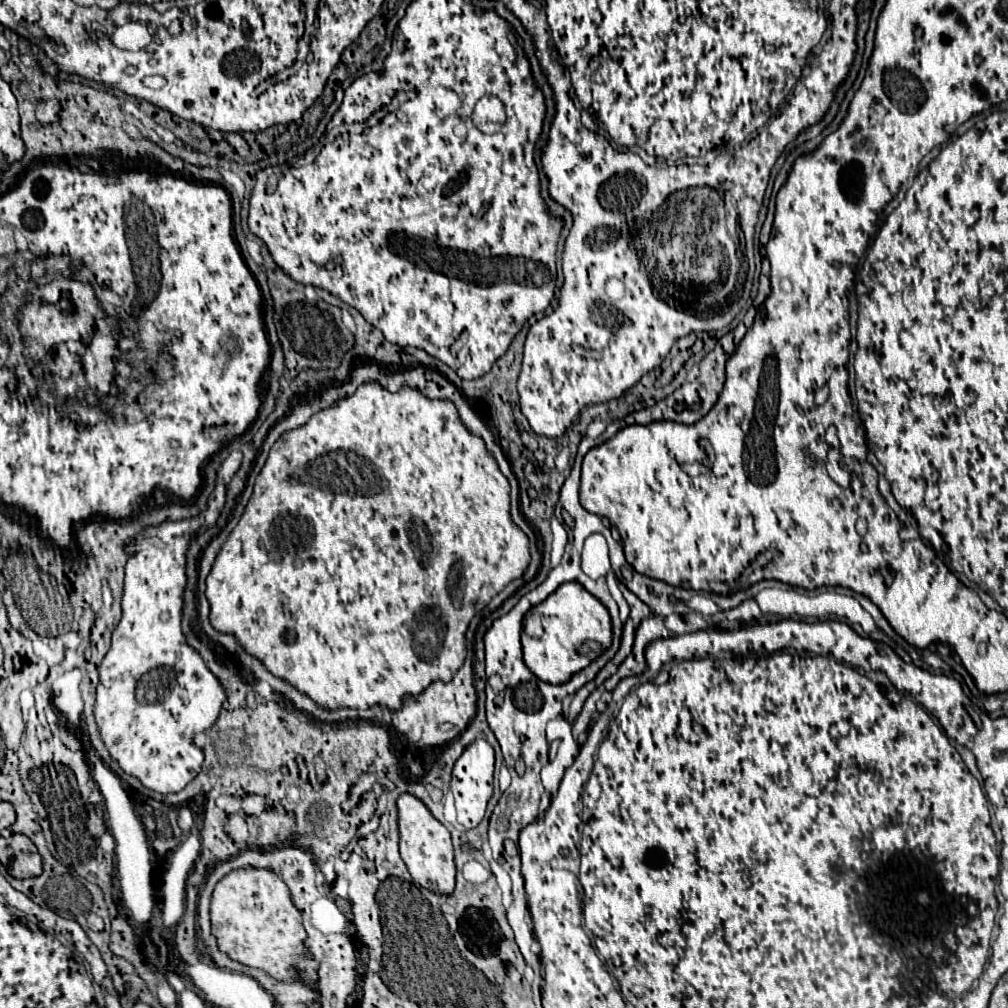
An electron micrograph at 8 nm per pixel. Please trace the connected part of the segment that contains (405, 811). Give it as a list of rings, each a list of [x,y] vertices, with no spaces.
[[[401,794],[397,800],[399,808],[399,834],[401,834],[401,858],[407,864],[413,880],[435,892],[435,894],[451,894],[455,888],[455,862],[453,862],[453,844],[449,830],[433,818],[433,814],[425,808],[421,800],[411,794]]]

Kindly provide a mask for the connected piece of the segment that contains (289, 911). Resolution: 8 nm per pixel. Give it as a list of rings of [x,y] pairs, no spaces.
[[[243,868],[227,874],[215,886],[211,898],[211,924],[219,950],[233,960],[261,968],[281,982],[293,980],[291,968],[301,968],[313,980],[317,978],[317,962],[307,956],[303,946],[307,934],[301,924],[301,914],[291,902],[289,888],[275,872]]]

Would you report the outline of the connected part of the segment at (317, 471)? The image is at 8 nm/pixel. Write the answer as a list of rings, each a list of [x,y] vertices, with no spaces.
[[[365,382],[355,394],[313,414],[303,426],[283,432],[271,446],[269,458],[255,480],[253,496],[247,502],[239,524],[215,556],[205,580],[205,596],[211,606],[209,622],[217,632],[235,636],[241,648],[261,660],[273,676],[291,682],[295,690],[307,694],[321,708],[387,706],[395,712],[407,696],[421,694],[431,682],[449,682],[453,678],[465,661],[465,633],[477,606],[487,606],[511,580],[521,578],[529,562],[529,538],[509,516],[509,482],[501,474],[495,456],[487,450],[483,438],[465,428],[455,404],[451,400],[431,400],[423,396],[419,388],[401,386],[399,392],[389,392],[379,382]]]

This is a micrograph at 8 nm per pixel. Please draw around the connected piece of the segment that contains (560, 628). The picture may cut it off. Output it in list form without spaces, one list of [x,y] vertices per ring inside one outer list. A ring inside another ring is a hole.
[[[567,582],[559,586],[535,610],[541,616],[545,634],[543,638],[535,640],[531,636],[525,636],[523,632],[521,644],[527,668],[543,682],[563,684],[571,680],[573,674],[587,668],[595,658],[599,658],[599,654],[603,654],[611,646],[613,632],[611,632],[609,610],[577,582]]]

